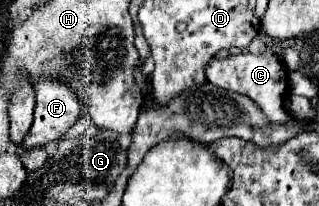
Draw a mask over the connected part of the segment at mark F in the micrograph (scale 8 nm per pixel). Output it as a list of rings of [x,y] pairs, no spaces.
[[[38,81],[36,89],[36,111],[34,111],[34,123],[28,131],[22,149],[34,149],[42,143],[58,141],[62,133],[66,133],[72,123],[76,123],[82,101],[76,97],[76,93],[58,81]]]

